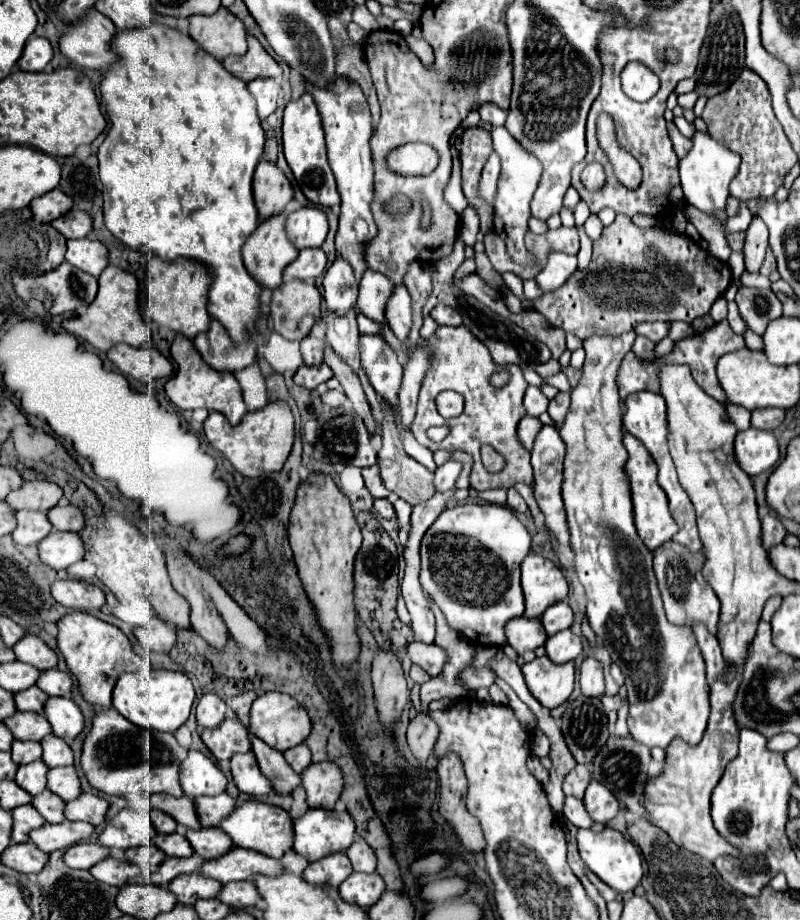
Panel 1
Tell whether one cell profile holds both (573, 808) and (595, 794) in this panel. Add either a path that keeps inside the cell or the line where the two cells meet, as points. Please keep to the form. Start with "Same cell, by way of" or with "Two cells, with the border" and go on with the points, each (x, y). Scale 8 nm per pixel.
Two cells, with the border (583, 799), (586, 811), (588, 812), (588, 815), (592, 818), (592, 821), (595, 822), (596, 827)

